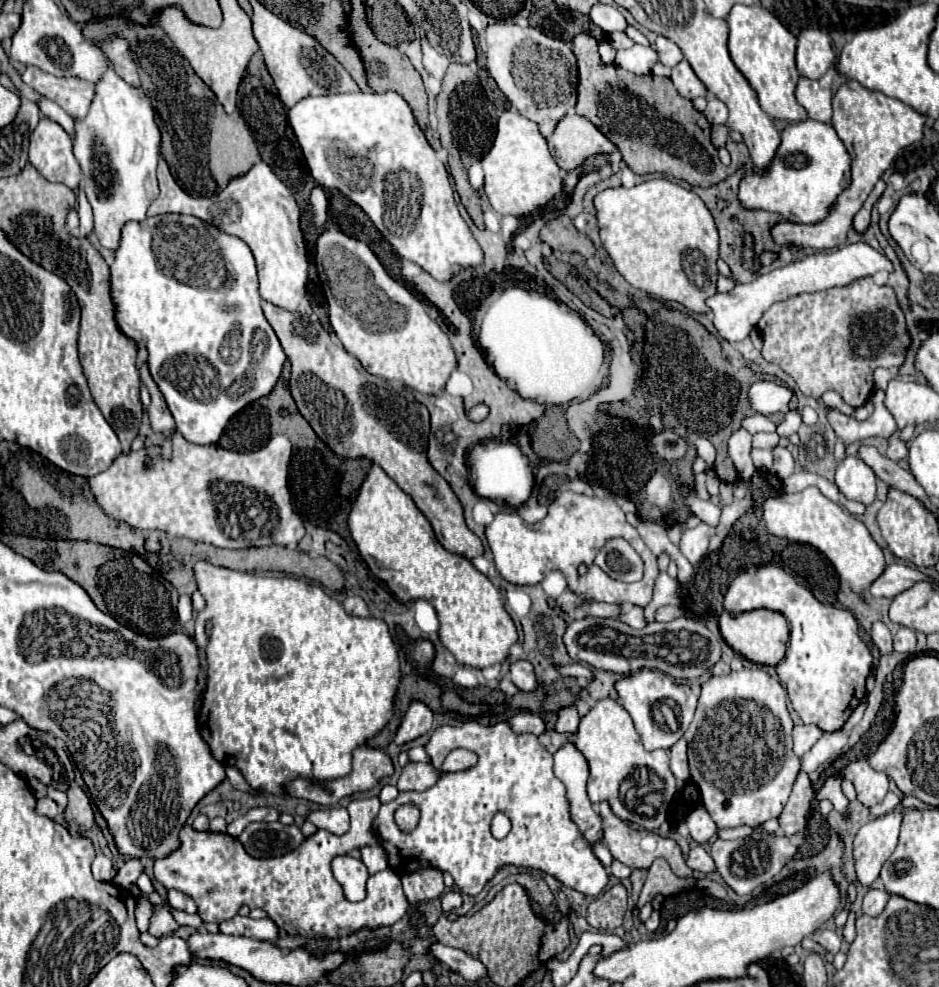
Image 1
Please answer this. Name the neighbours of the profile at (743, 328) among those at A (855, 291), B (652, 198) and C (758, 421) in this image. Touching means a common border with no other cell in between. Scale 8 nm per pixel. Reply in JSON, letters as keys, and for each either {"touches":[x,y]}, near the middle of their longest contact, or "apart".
{"A":{"touches":[808,292]},"B":{"touches":[707,298]},"C":"apart"}

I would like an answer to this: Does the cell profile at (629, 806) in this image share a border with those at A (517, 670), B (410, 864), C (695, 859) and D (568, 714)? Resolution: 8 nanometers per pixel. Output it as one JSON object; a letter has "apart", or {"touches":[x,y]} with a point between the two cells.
{"A":"apart","B":{"touches":[544,747]},"C":"apart","D":{"touches":[568,732]}}

